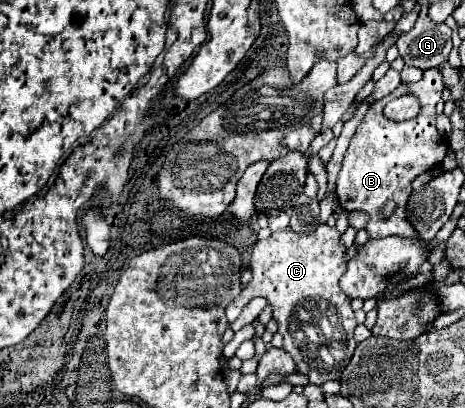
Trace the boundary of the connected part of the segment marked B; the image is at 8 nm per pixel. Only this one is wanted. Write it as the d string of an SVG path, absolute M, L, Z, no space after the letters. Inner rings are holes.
M427 69L423 73L423 79L417 83L401 83L393 93L389 93L387 97L369 105L369 111L365 113L363 121L359 123L359 127L345 151L343 165L341 165L341 171L337 177L337 199L345 211L369 213L371 221L365 225L369 239L381 239L381 237L389 237L389 235L421 239L419 233L415 231L415 227L407 221L407 213L403 213L403 207L407 207L413 179L419 177L421 173L431 171L433 167L441 165L441 161L449 149L447 141L435 129L435 105L441 99L443 87L445 85L443 85L443 77L441 77L439 69ZM409 93L421 101L421 113L409 121L387 119L383 115L385 105L391 99L409 95ZM389 199L397 201L399 207L391 219L383 221L383 219L379 219L379 207Z

